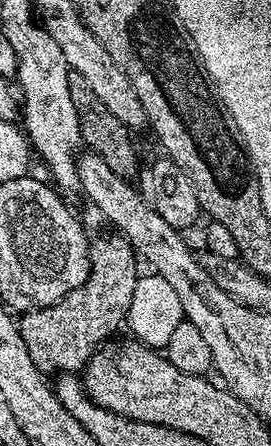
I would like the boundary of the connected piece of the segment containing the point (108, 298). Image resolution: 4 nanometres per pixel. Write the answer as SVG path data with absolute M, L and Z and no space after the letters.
M107 231L104 237L99 237L90 242L91 254L89 263L91 270L81 283L73 291L69 291L59 301L54 301L52 305L40 305L34 309L26 310L18 318L17 328L21 331L21 339L25 339L29 359L45 375L62 375L65 373L78 374L86 366L87 362L95 356L97 350L104 344L103 341L110 333L115 333L126 322L129 303L133 301L133 287L139 282L140 270L135 270L137 258L134 249L121 234L114 231Z

